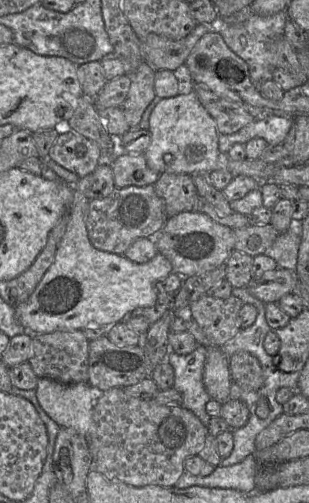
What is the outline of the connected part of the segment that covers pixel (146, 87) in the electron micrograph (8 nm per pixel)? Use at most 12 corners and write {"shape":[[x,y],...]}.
{"shape":[[142,62],[120,108],[136,128],[156,97],[155,71]]}

